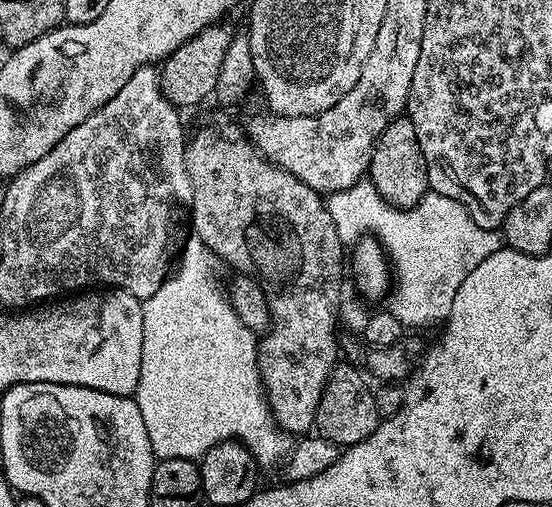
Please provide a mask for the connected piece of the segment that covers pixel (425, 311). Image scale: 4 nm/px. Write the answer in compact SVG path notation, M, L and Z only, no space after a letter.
M360 182L354 184L349 190L341 190L340 192L332 192L326 197L325 203L329 214L333 218L333 226L337 226L337 234L341 238L341 242L345 246L354 246L360 240L370 237L372 234L374 239L378 240L383 245L383 251L387 253L388 261L393 269L393 287L389 292L389 311L400 320L408 329L411 328L427 328L430 324L436 326L442 325L449 318L449 314L453 310L453 298L457 298L457 290L461 290L461 282L465 282L465 278L469 278L469 274L473 274L473 269L481 266L481 262L485 262L485 258L489 258L489 254L493 254L501 247L501 236L496 229L482 228L477 226L477 222L473 222L468 205L461 200L454 200L453 198L445 198L445 194L437 194L433 191L428 191L426 196L421 198L419 204L414 204L412 208L395 208L389 202L385 202L382 196L370 182Z

